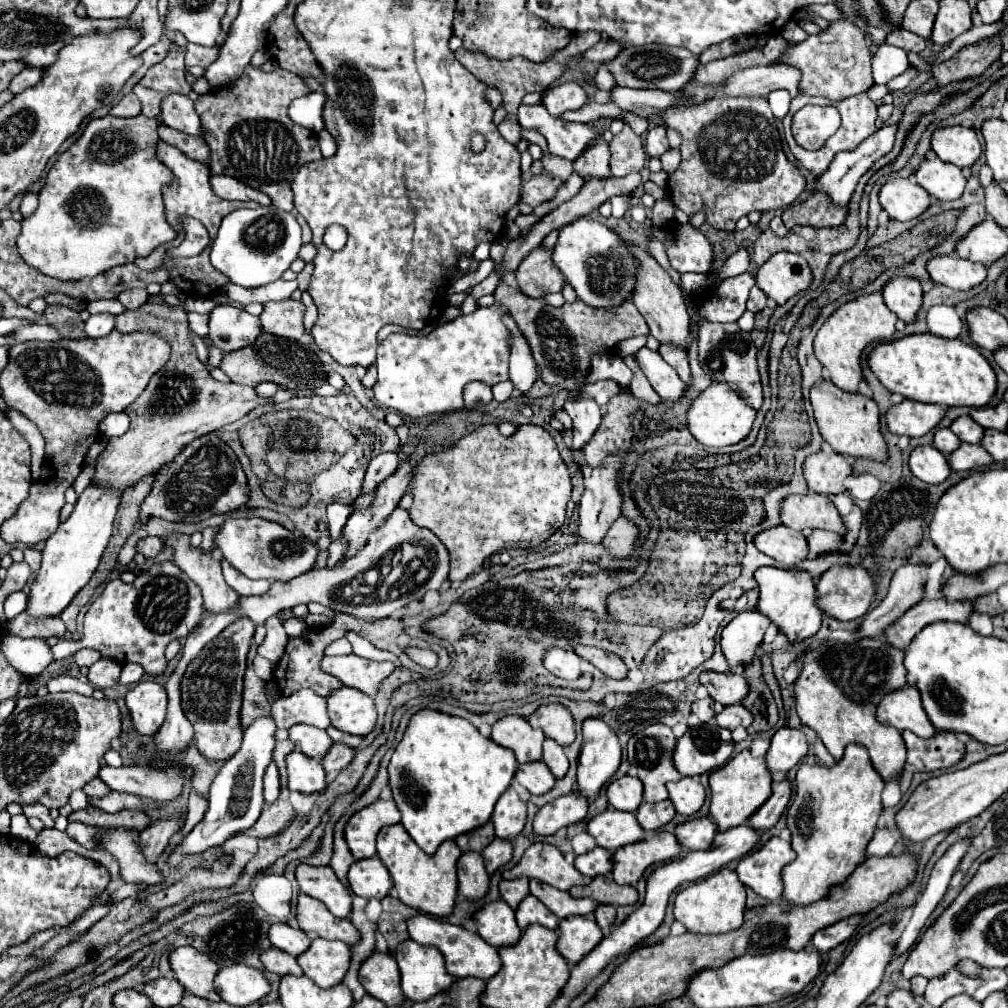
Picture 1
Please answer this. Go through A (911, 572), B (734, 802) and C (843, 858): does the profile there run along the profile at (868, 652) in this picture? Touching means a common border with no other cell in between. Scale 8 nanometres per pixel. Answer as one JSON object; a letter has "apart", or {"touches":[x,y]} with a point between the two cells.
{"A":{"touches":[870,637]},"B":"apart","C":{"touches":[868,755]}}

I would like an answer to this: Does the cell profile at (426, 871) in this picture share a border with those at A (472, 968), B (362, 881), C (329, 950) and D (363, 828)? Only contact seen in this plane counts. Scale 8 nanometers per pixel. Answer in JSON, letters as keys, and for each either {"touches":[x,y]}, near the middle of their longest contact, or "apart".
{"A":{"touches":[429,914]},"B":{"touches":[385,868]},"C":"apart","D":{"touches":[379,831]}}

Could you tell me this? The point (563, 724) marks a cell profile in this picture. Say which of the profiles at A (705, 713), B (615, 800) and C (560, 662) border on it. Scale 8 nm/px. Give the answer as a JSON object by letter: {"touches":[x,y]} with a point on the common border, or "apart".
{"A":"apart","B":"apart","C":"apart"}

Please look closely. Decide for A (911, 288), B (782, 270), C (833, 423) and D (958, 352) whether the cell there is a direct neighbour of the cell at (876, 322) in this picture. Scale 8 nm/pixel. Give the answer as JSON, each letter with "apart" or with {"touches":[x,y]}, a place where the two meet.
{"A":{"touches":[887,306]},"B":"apart","C":{"touches":[839,386]},"D":{"touches":[882,340]}}

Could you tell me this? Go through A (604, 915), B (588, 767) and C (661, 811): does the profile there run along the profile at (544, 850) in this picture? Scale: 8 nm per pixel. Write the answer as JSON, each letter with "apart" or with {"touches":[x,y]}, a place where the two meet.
{"A":"apart","B":"apart","C":"apart"}

